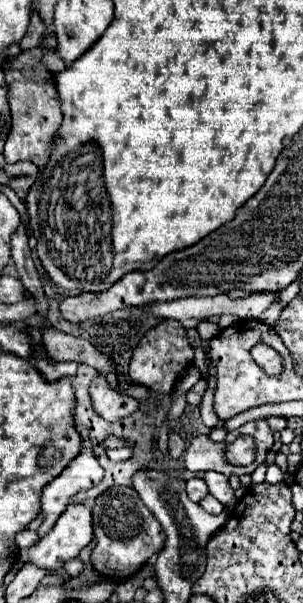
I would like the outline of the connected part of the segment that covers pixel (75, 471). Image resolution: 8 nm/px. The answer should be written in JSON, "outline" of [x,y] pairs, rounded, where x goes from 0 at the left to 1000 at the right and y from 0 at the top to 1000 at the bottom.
{"outline":[[[264,711],[264,721],[277,728],[271,751],[251,761],[238,761],[224,768],[224,774],[172,801],[158,801],[145,808],[139,847],[132,847],[145,864],[139,864],[132,877],[125,877],[132,894],[178,874],[185,861],[211,851],[211,844],[231,834],[244,818],[323,804],[337,798],[337,791],[343,791],[343,778],[317,765],[310,751],[304,751],[304,741],[290,735],[290,715]]]}

